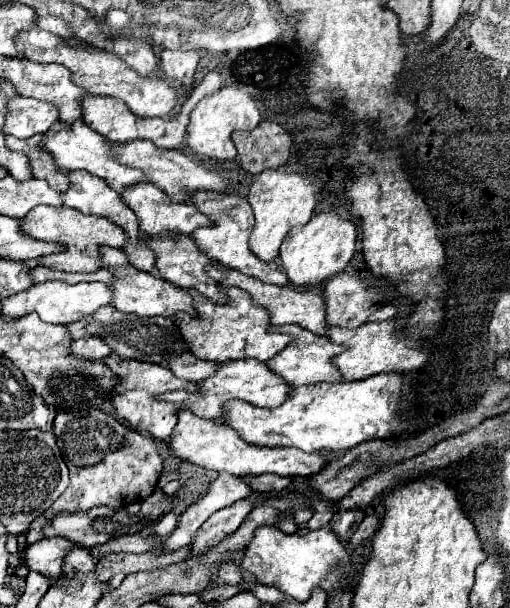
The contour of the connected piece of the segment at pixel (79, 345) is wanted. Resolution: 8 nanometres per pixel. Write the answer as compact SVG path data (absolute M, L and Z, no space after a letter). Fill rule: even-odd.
M87 336L87 340L75 340L69 346L71 354L79 360L103 360L105 356L111 354L111 350L107 350L107 344L103 344L103 340L95 338L95 336Z

